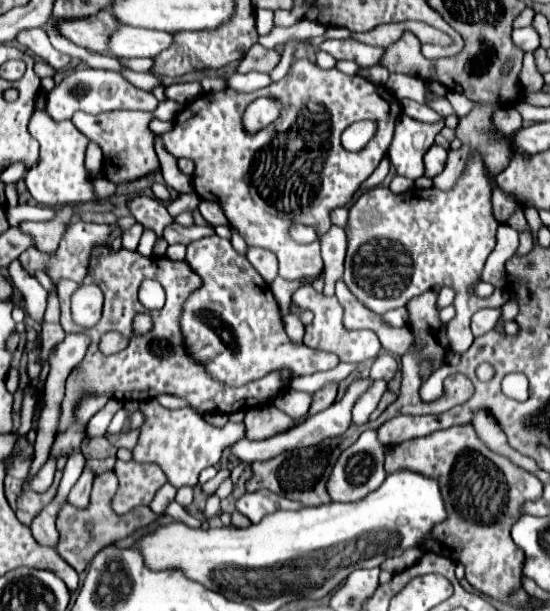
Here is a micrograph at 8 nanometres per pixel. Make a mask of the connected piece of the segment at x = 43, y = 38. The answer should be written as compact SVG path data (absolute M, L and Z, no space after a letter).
M30 28L30 30L22 30L16 36L16 42L24 48L30 50L34 56L42 58L44 62L48 62L52 68L60 70L60 68L68 68L70 56L60 54L48 40L48 34L44 28Z

